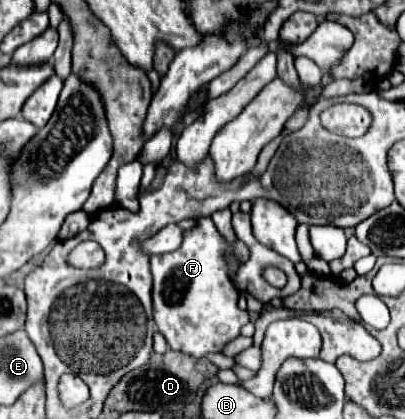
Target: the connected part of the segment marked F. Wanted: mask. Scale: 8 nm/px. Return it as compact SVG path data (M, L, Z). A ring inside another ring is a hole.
M202 217L194 229L184 231L182 245L176 251L150 257L154 321L170 349L184 351L192 357L204 357L212 351L220 353L222 347L238 337L240 329L250 321L248 313L240 311L236 305L240 293L230 279L226 253L238 263L244 263L248 257L248 249L242 241L226 245L214 221Z

